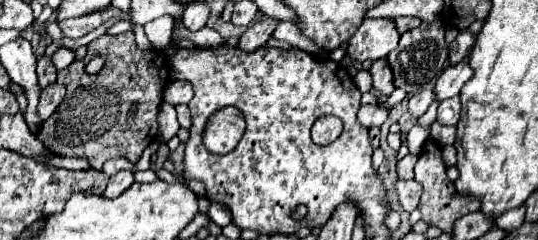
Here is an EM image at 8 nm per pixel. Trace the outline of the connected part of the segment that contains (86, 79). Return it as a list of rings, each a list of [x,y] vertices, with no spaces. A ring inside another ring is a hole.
[[[134,32],[118,36],[104,34],[92,40],[84,60],[72,62],[58,72],[58,82],[64,82],[68,92],[56,112],[42,122],[38,138],[50,152],[84,158],[96,170],[102,170],[106,160],[128,156],[128,146],[130,162],[136,164],[144,148],[158,136],[156,114],[162,102],[162,90],[170,78],[168,62],[162,58],[166,54],[160,50],[140,50],[134,42]],[[96,56],[102,56],[106,62],[98,74],[88,74],[86,64]]]

